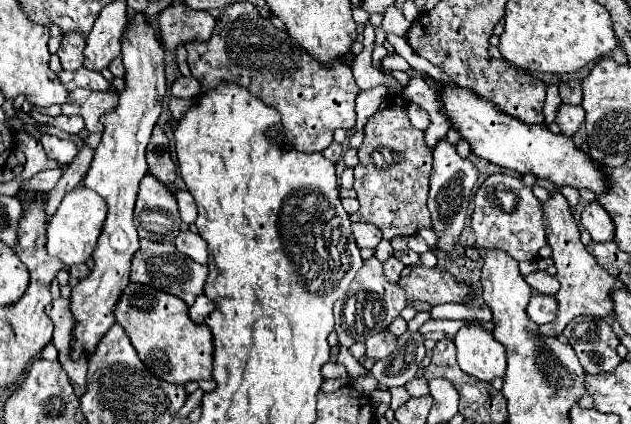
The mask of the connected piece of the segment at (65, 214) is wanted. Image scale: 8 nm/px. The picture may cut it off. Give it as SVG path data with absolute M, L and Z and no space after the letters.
M75 187L73 191L69 191L63 197L59 209L55 211L55 215L49 221L47 253L57 257L65 267L85 263L91 257L93 249L97 247L97 239L103 231L105 217L107 217L107 203L95 191L91 191L87 187Z

